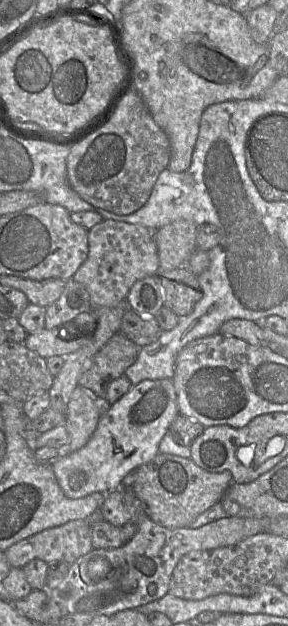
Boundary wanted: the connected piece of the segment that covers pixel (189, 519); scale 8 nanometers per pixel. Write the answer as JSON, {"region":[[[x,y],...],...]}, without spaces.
{"region":[[[158,453],[150,462],[138,468],[132,491],[140,500],[144,513],[152,521],[167,528],[181,528],[189,526],[200,514],[220,502],[232,482],[230,471],[209,472],[197,466],[191,458]]]}

